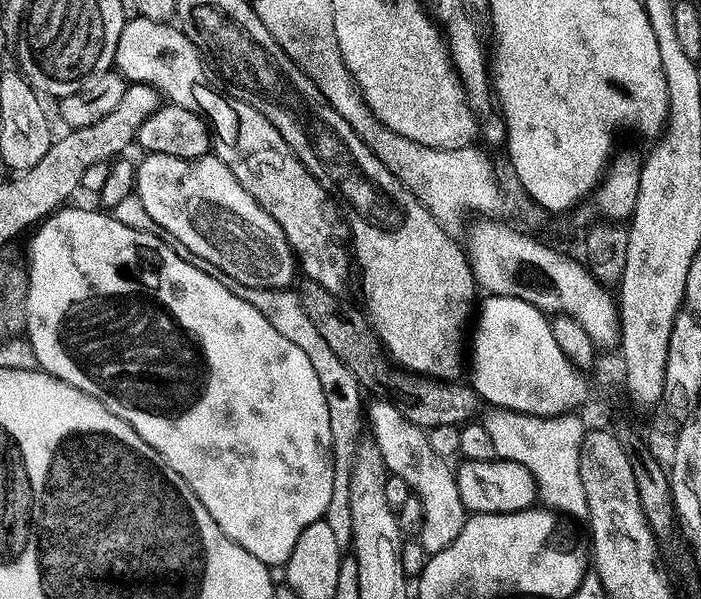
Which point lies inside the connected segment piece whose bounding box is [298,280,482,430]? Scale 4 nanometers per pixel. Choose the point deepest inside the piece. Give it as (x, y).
(348, 332)

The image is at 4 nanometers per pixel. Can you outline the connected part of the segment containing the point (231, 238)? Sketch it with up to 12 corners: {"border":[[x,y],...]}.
{"border":[[148,154],[134,194],[189,257],[288,288],[282,226],[215,154]]}

